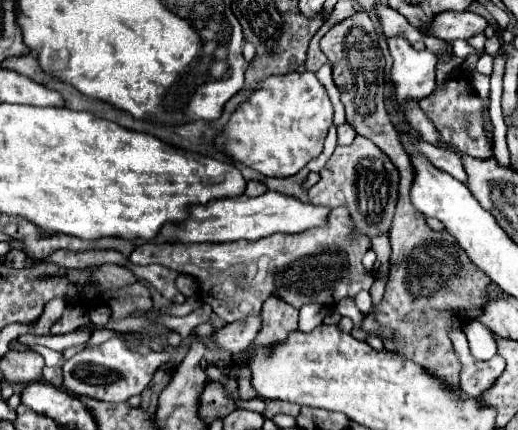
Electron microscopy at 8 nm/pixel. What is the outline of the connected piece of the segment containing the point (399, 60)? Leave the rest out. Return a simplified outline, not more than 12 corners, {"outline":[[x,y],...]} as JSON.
{"outline":[[388,41],[394,103],[434,91],[436,55]]}

